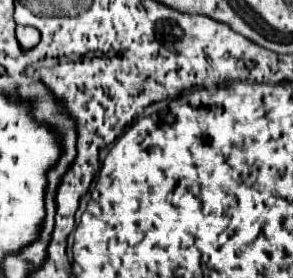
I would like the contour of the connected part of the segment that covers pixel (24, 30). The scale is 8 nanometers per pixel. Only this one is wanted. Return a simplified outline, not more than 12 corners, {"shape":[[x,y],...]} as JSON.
{"shape":[[16,27],[16,39],[22,51],[40,41],[34,27]]}

